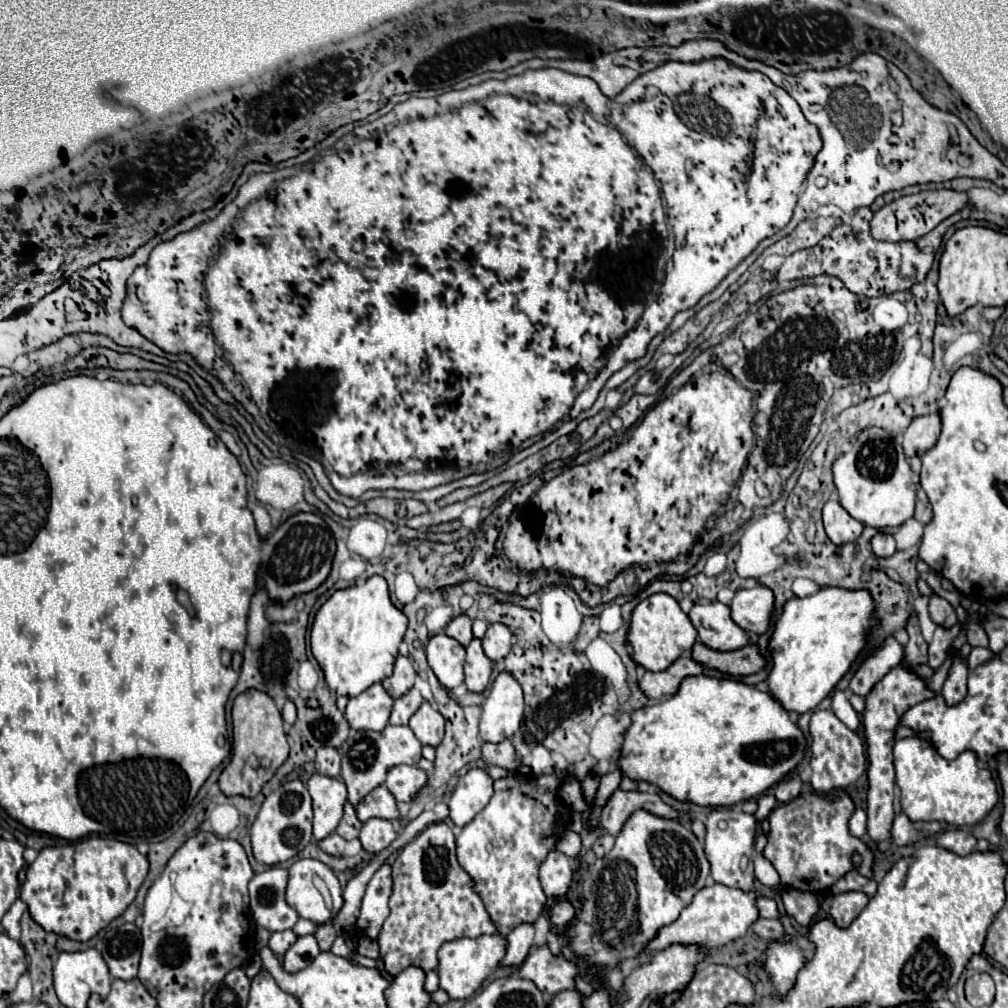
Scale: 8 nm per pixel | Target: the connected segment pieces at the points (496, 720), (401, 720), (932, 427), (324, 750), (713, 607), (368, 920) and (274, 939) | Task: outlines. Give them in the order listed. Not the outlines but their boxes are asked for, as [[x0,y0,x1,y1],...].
[[479,673,523,743],[391,689,423,725],[903,413,941,459],[315,747,341,777],[689,601,751,651],[357,865,391,939],[269,929,297,955]]

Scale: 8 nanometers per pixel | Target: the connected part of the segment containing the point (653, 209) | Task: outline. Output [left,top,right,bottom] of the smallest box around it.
[121,59,821,499]

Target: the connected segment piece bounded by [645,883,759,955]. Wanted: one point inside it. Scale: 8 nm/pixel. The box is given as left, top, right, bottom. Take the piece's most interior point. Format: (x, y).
(717, 915)

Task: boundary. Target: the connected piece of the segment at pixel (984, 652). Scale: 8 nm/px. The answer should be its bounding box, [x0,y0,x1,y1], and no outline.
[967,647,993,669]

